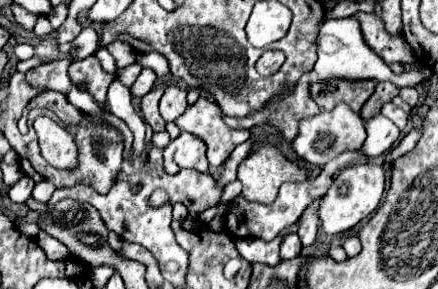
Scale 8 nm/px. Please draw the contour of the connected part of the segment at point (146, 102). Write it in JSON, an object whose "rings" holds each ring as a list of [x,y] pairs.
{"rings":[[[153,88],[147,96],[141,98],[141,112],[147,124],[151,124],[153,132],[165,130],[165,120],[159,114],[159,100],[163,96],[163,88]]]}

